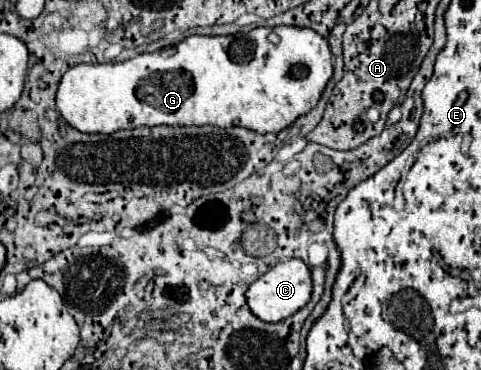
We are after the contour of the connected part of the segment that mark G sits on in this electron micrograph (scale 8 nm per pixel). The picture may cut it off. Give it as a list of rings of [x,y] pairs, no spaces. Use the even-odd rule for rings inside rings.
[[[255,27],[247,33],[205,37],[191,35],[177,45],[177,51],[163,57],[159,51],[141,53],[121,63],[85,63],[71,67],[57,89],[61,117],[83,133],[115,133],[121,129],[155,125],[217,125],[247,127],[257,133],[271,133],[289,127],[299,115],[311,111],[333,75],[331,49],[325,37],[307,27]]]

